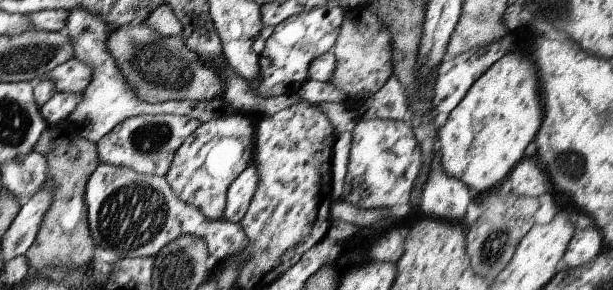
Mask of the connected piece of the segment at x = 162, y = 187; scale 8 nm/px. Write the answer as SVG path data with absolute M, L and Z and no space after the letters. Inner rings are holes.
M100 163L85 186L88 226L95 244L112 248L118 256L154 257L179 236L190 235L207 242L211 270L243 252L248 239L242 225L226 219L208 220L194 205L182 202L165 177L147 175L134 169Z

